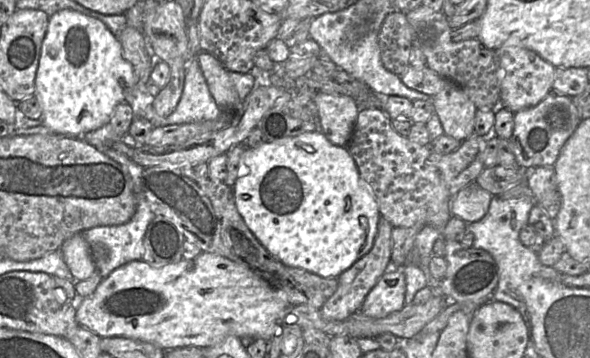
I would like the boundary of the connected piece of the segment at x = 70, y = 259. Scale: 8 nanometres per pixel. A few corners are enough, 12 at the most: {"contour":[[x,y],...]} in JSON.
{"contour":[[81,233],[60,249],[75,281],[95,273],[91,246]]}

